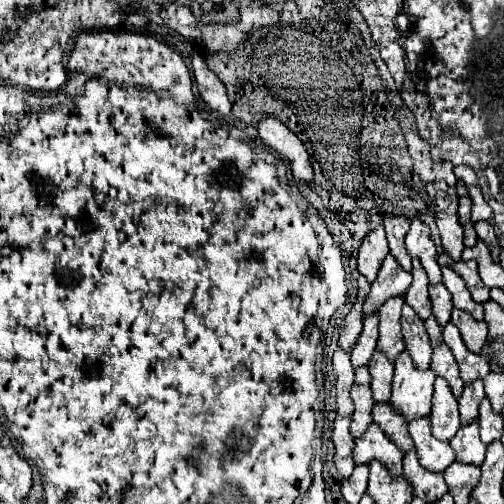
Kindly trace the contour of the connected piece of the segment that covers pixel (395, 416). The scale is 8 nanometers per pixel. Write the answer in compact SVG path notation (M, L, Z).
M379 402L373 406L373 422L377 422L403 452L413 448L413 440L409 436L409 420L397 412L391 402Z

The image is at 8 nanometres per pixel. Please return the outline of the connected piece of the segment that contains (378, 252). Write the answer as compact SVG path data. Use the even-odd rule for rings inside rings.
M379 226L365 236L357 256L357 268L369 282L373 282L373 278L377 276L381 260L387 256L387 252L389 252L389 246L387 246L385 228Z

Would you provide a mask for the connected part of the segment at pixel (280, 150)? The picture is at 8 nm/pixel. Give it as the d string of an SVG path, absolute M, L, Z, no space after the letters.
M267 116L257 124L259 130L259 138L263 140L263 144L267 144L269 148L273 148L277 154L281 154L283 158L287 158L291 162L291 170L293 176L297 180L309 182L313 180L313 170L309 164L309 154L305 150L305 144L277 118Z

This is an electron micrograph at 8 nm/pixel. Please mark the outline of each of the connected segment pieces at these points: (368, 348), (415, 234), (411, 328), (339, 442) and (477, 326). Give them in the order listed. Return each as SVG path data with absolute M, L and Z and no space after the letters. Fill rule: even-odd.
M371 312L365 316L365 326L363 326L363 332L357 340L357 344L353 346L351 350L351 364L355 368L359 368L361 364L367 364L375 346L377 346L377 338L379 338L379 332L377 332L377 326L379 326L379 312Z
M415 218L415 222L411 224L411 230L407 234L407 252L413 258L421 260L431 284L441 282L441 268L437 264L437 250L431 240L431 232L429 232L427 224L419 222L419 218Z
M403 306L403 316L401 316L401 326L403 326L403 336L405 336L405 346L417 364L417 368L429 368L431 364L431 342L425 332L425 322L413 312L411 306Z
M337 416L335 424L333 424L333 442L335 442L335 466L339 472L339 478L347 478L353 468L353 448L355 448L355 440L351 440L351 416Z
M453 308L451 322L459 328L465 346L469 350L473 350L473 352L481 352L481 346L485 344L485 338L487 338L487 324L485 324L485 320L475 320L469 312Z

